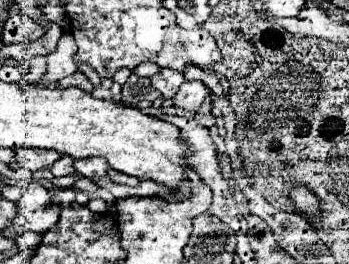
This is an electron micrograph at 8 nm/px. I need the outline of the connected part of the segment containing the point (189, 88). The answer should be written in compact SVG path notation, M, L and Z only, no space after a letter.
M183 82L181 90L173 96L173 106L185 110L197 110L209 96L209 90L201 82Z

